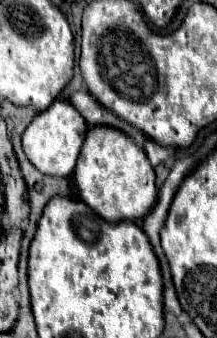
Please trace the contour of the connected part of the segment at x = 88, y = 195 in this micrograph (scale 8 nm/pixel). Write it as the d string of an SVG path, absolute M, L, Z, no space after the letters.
M91 127L85 135L73 181L79 189L81 199L91 205L105 221L117 223L123 219L135 221L143 219L151 205L155 205L157 187L155 187L155 171L139 145L123 131L115 127Z

